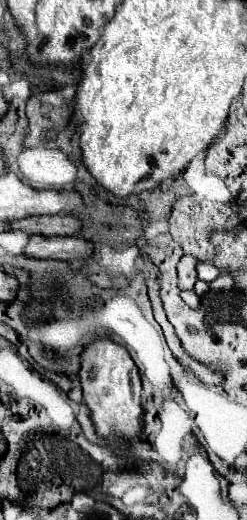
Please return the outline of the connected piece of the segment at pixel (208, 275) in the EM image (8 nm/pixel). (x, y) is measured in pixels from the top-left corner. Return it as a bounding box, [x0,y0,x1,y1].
[196,259,228,283]

